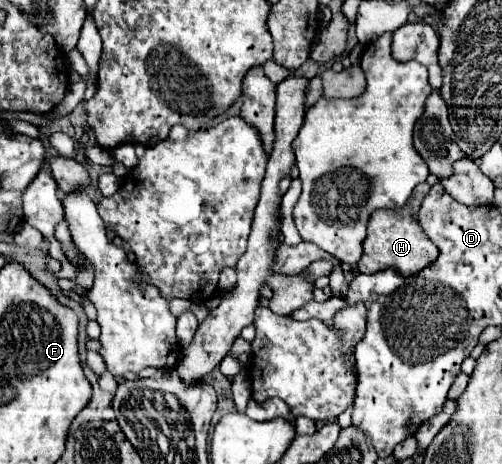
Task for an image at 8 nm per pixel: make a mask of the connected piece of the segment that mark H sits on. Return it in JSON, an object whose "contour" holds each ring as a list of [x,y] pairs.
{"contour":[[[427,182],[417,185],[410,197],[410,203],[400,213],[380,209],[370,217],[368,237],[364,239],[364,253],[358,261],[360,273],[376,273],[376,271],[384,271],[384,269],[394,269],[398,275],[410,277],[410,275],[416,275],[418,271],[422,271],[424,267],[428,267],[438,257],[438,247],[434,247],[434,243],[426,237],[422,227],[412,217],[412,213],[419,211],[430,188],[431,186]]]}

